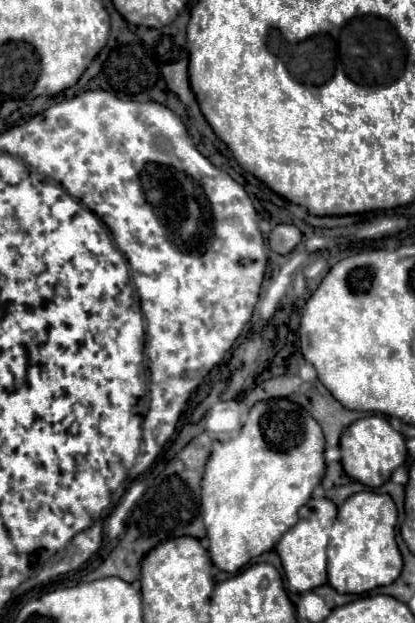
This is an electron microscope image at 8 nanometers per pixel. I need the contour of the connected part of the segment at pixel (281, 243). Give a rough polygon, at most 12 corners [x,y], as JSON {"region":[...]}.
{"region":[[276,225],[268,235],[270,249],[288,255],[300,243],[300,229]]}

